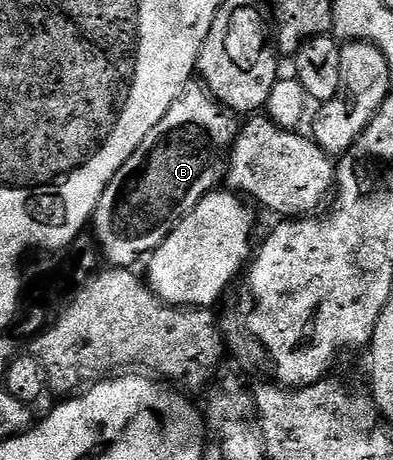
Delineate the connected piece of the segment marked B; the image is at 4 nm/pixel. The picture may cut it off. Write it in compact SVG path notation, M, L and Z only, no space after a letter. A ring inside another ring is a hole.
M200 82L186 83L179 97L175 97L171 109L167 109L163 121L159 121L159 125L155 125L155 129L151 129L147 137L143 137L139 149L135 149L135 153L127 157L119 173L111 177L111 181L105 186L103 197L93 210L91 231L97 234L96 246L100 254L104 258L106 255L112 266L129 269L134 266L136 259L144 260L191 213L191 209L199 205L201 198L222 182L227 170L227 156L235 138L235 123L233 127L228 118L232 119Z

